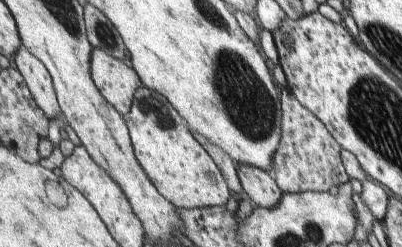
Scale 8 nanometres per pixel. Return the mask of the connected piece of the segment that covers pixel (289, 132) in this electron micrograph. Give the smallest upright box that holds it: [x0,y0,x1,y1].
[272,86,350,193]

